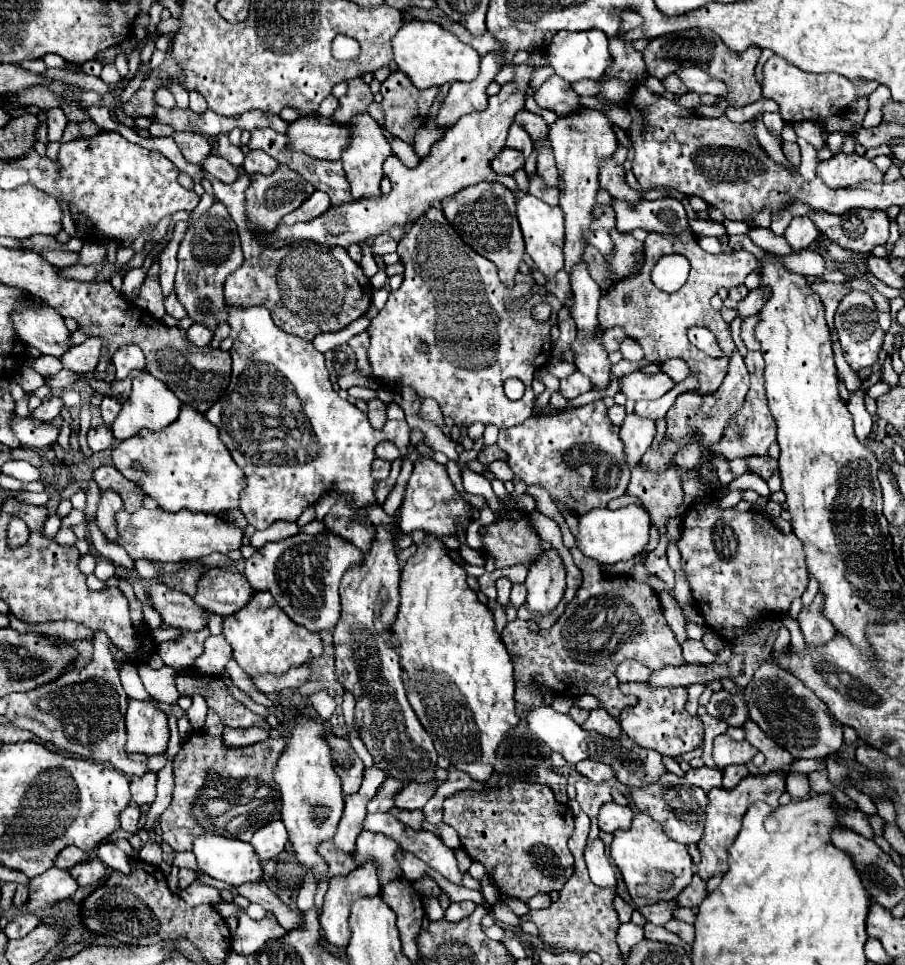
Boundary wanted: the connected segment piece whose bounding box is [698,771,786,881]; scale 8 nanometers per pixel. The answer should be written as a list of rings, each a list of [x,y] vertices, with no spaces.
[[[772,771],[768,775],[748,775],[742,779],[742,783],[732,789],[732,791],[726,791],[726,789],[714,789],[708,793],[708,799],[710,799],[710,805],[706,807],[706,827],[704,827],[704,837],[702,837],[702,843],[698,845],[700,849],[700,855],[702,855],[702,861],[698,865],[698,875],[702,879],[710,879],[714,875],[720,875],[720,873],[726,873],[728,871],[728,849],[730,845],[734,843],[736,835],[740,833],[740,827],[742,827],[742,817],[746,813],[746,809],[756,803],[756,801],[766,801],[772,809],[778,807],[778,797],[786,791],[786,775],[782,775],[780,771]]]

